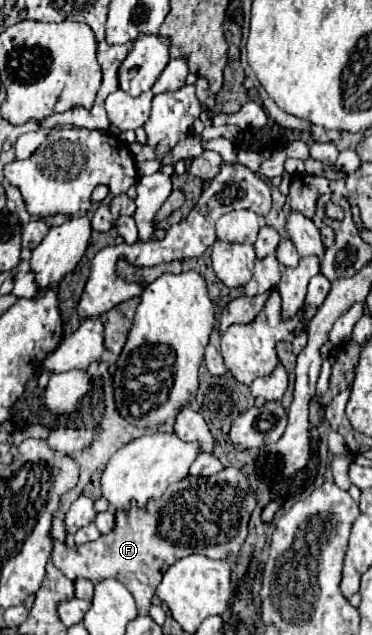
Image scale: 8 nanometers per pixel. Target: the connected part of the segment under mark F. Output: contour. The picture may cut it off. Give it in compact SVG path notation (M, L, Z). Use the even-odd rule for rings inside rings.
M229 466L207 480L205 476L187 476L185 480L171 484L165 496L147 502L143 508L131 504L127 510L117 510L113 532L99 536L95 542L75 548L55 542L51 562L69 580L87 578L99 582L105 578L117 578L133 594L139 616L147 616L163 572L167 572L167 568L177 560L191 554L203 554L215 560L221 558L229 564L237 560L255 506L257 496L249 486L243 468Z

